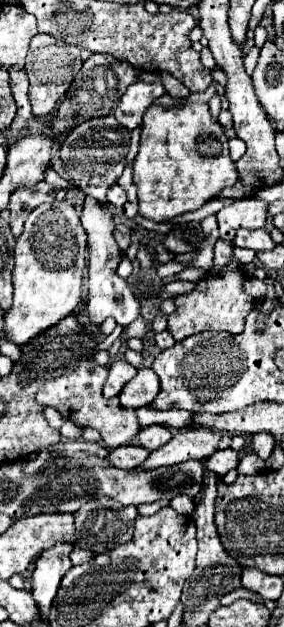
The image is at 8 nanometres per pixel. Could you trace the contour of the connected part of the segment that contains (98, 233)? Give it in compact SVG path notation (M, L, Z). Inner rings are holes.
M85 197L81 223L89 235L89 245L87 245L89 249L89 295L87 295L89 317L97 325L101 325L107 317L115 317L115 321L125 327L139 317L141 297L135 295L127 285L127 281L117 275L117 267L121 263L121 257L119 257L121 251L113 239L115 223L113 223L111 209L107 205L101 205L93 197Z

